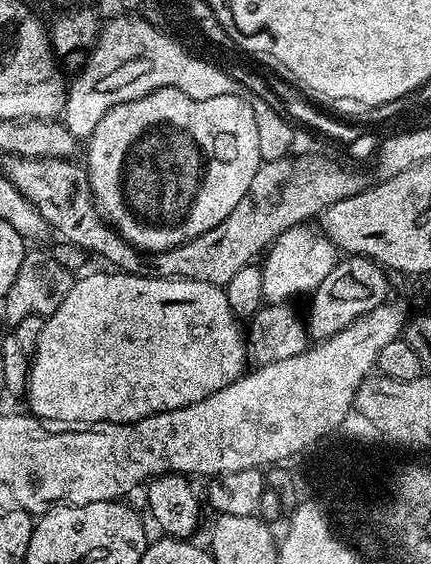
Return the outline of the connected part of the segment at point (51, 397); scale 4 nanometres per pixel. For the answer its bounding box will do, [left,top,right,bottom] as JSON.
[24,271,248,427]

